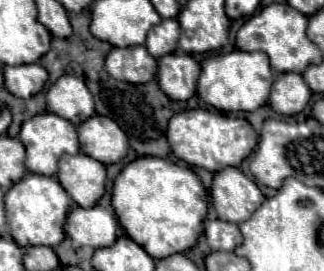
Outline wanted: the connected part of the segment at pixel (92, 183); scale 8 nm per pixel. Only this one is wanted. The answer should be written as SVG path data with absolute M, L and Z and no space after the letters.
M83 153L61 157L57 179L81 207L93 207L105 193L105 165Z

